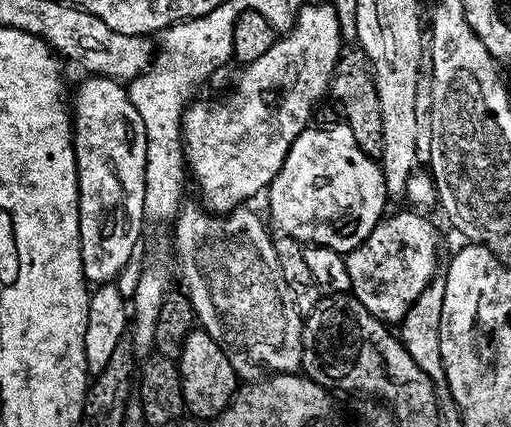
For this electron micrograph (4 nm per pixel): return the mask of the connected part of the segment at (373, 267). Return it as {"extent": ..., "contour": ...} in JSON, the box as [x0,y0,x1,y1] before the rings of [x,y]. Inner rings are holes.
{"extent":[345,210,437,325],"contour":[[[406,210],[384,216],[371,235],[345,257],[353,295],[367,307],[369,314],[389,325],[398,324],[405,317],[437,273],[437,231],[424,214]]]}

